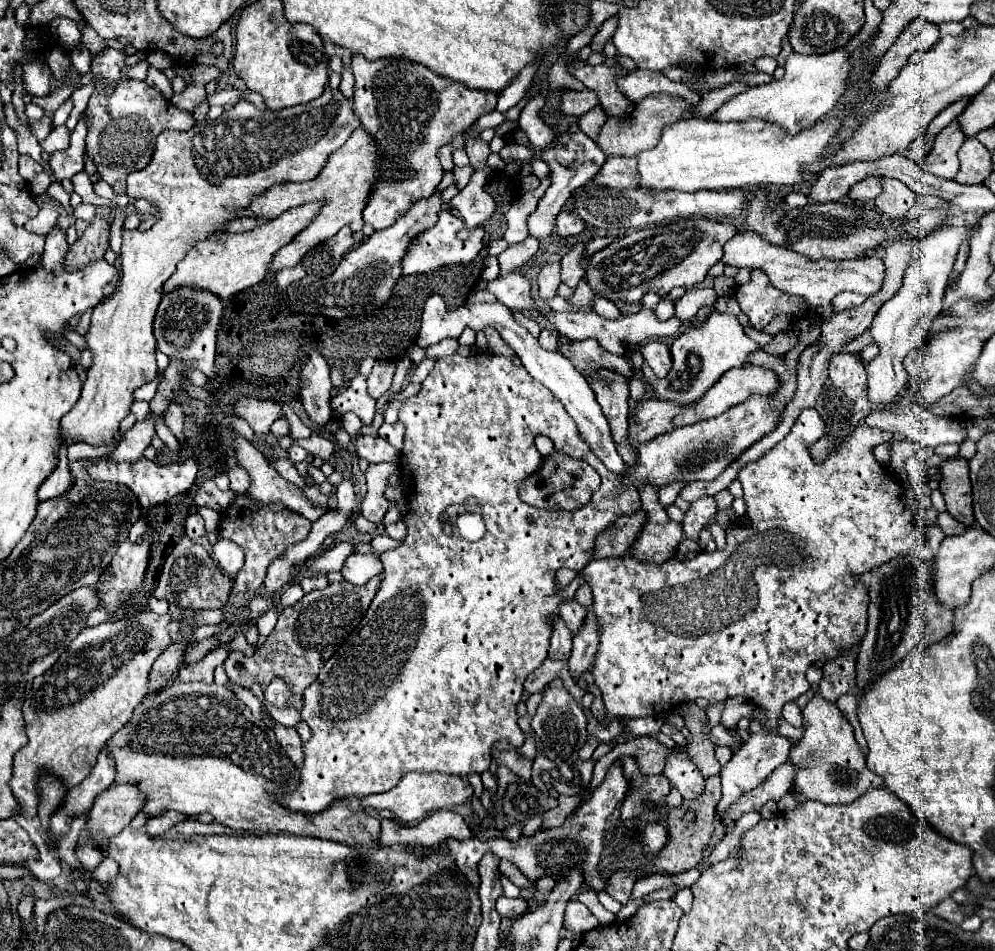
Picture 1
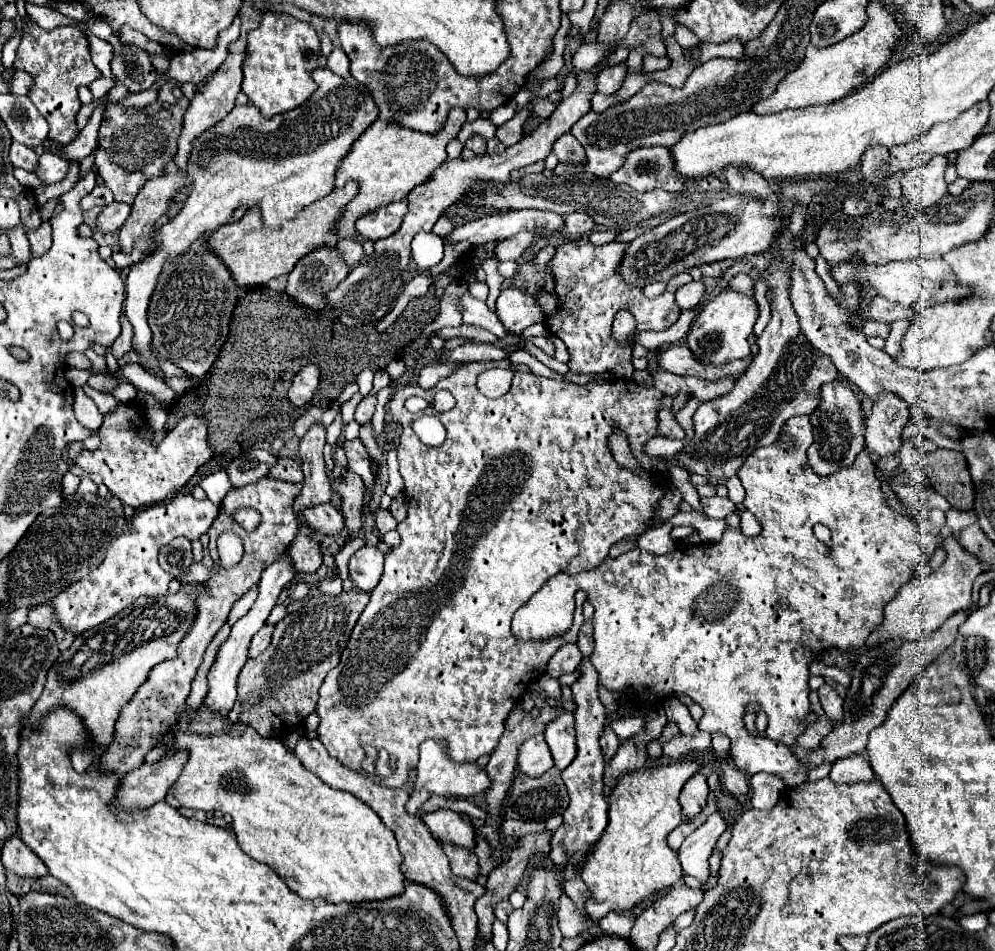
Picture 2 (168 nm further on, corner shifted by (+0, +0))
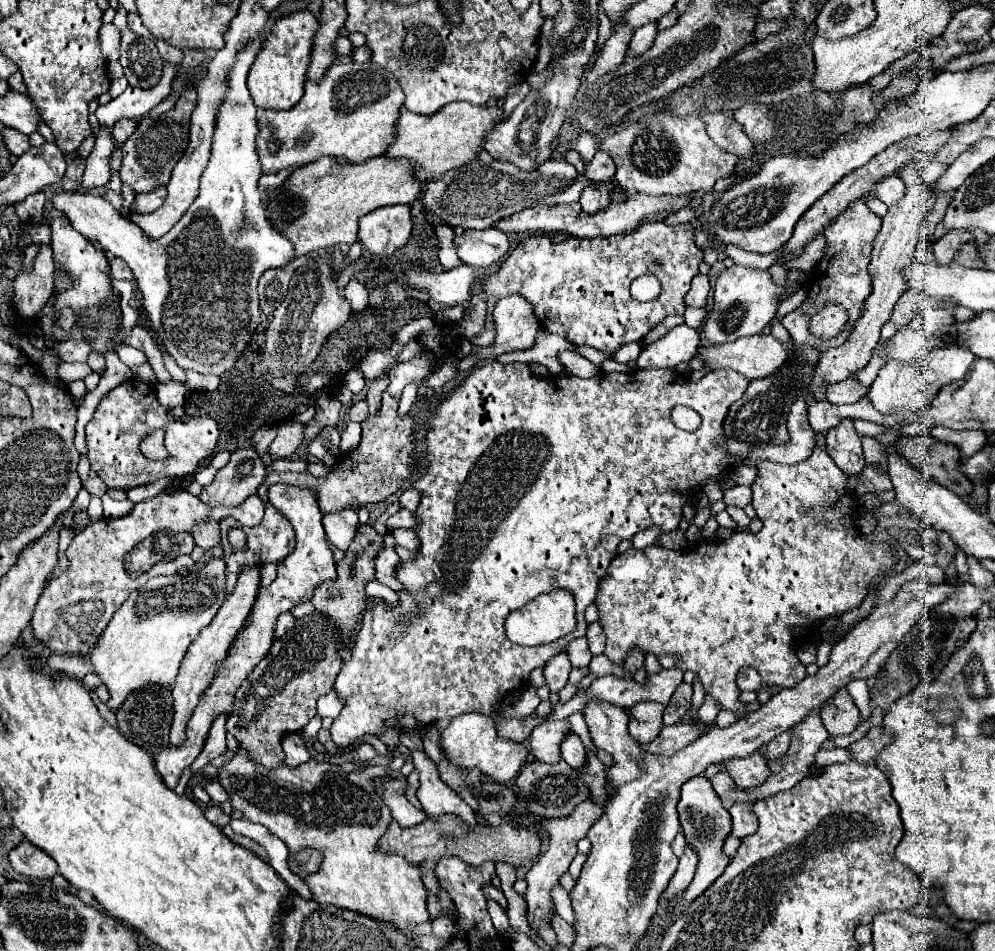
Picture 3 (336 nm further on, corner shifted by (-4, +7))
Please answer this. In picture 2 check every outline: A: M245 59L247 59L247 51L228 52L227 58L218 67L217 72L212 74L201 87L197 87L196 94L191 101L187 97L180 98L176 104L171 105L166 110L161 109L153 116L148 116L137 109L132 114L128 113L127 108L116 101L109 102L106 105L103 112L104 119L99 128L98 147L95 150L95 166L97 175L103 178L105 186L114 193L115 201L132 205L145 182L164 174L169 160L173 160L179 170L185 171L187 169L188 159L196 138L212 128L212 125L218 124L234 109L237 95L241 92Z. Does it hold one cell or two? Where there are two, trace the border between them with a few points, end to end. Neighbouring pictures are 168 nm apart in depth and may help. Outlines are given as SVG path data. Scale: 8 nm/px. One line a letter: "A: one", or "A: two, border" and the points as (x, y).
A: two, border (191, 101), (182, 116), (181, 130), (176, 138), (176, 151), (172, 157), (173, 159)

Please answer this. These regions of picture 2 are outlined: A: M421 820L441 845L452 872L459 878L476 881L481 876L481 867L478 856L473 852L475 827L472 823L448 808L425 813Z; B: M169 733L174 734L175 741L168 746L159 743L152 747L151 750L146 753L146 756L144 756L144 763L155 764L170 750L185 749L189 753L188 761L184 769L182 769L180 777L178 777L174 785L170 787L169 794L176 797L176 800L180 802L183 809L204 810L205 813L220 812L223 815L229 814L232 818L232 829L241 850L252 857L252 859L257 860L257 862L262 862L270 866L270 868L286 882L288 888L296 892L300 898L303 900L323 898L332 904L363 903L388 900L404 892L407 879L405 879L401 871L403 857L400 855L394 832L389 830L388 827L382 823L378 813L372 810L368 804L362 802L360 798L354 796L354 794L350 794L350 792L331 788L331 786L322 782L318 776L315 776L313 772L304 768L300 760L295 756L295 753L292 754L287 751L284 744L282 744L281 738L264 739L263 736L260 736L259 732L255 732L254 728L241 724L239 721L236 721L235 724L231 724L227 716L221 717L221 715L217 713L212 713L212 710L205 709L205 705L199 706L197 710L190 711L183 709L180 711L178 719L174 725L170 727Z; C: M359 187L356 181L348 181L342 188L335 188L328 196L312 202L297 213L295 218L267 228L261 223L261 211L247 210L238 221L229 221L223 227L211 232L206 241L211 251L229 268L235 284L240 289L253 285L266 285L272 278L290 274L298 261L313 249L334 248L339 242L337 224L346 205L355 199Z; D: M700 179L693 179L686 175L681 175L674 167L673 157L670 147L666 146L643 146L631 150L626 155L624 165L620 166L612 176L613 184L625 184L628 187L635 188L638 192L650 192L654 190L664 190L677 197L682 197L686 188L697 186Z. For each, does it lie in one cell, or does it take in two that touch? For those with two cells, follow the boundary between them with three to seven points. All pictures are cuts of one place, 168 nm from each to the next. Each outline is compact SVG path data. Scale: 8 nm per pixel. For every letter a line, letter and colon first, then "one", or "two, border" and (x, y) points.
A: two, border (437, 840), (453, 842), (472, 851)
B: one
C: one
D: one

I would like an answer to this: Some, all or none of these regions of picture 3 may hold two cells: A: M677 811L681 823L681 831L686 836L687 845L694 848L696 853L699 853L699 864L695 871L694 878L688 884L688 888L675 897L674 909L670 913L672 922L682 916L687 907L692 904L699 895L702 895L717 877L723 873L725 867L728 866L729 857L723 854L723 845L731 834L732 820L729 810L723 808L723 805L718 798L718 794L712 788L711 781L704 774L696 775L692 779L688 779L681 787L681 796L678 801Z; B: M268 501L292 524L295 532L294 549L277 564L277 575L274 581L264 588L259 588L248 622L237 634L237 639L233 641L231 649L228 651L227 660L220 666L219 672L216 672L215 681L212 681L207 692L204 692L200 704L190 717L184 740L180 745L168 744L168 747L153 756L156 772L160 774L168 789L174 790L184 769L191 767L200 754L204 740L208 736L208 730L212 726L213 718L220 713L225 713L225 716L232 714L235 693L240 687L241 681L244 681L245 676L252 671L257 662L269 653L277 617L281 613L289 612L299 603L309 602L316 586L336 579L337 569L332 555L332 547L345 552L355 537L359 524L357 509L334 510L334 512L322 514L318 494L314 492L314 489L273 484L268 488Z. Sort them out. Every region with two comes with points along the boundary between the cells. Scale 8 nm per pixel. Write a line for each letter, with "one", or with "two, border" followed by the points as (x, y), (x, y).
A: one
B: two, border (323, 514), (321, 525), (331, 547)

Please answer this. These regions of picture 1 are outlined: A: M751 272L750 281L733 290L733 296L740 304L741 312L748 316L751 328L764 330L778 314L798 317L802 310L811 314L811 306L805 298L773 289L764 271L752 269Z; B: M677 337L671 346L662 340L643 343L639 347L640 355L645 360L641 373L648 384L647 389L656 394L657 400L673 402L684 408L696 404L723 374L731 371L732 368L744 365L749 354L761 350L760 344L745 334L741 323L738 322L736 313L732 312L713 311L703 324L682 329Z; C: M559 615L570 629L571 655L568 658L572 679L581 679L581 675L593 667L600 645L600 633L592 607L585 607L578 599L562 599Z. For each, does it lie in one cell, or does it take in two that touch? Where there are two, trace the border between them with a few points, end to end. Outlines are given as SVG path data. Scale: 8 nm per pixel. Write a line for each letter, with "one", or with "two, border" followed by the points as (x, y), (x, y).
A: one
B: two, border (670, 346), (671, 364), (669, 370), (662, 377), (644, 363)
C: two, border (587, 607), (579, 630), (572, 634)

